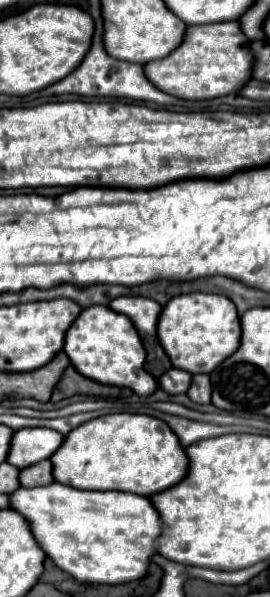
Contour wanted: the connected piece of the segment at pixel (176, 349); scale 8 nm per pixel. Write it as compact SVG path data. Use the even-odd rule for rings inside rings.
M190 293L172 297L158 319L158 339L168 353L172 367L188 373L210 373L226 357L230 357L240 343L240 319L234 303L224 295Z

